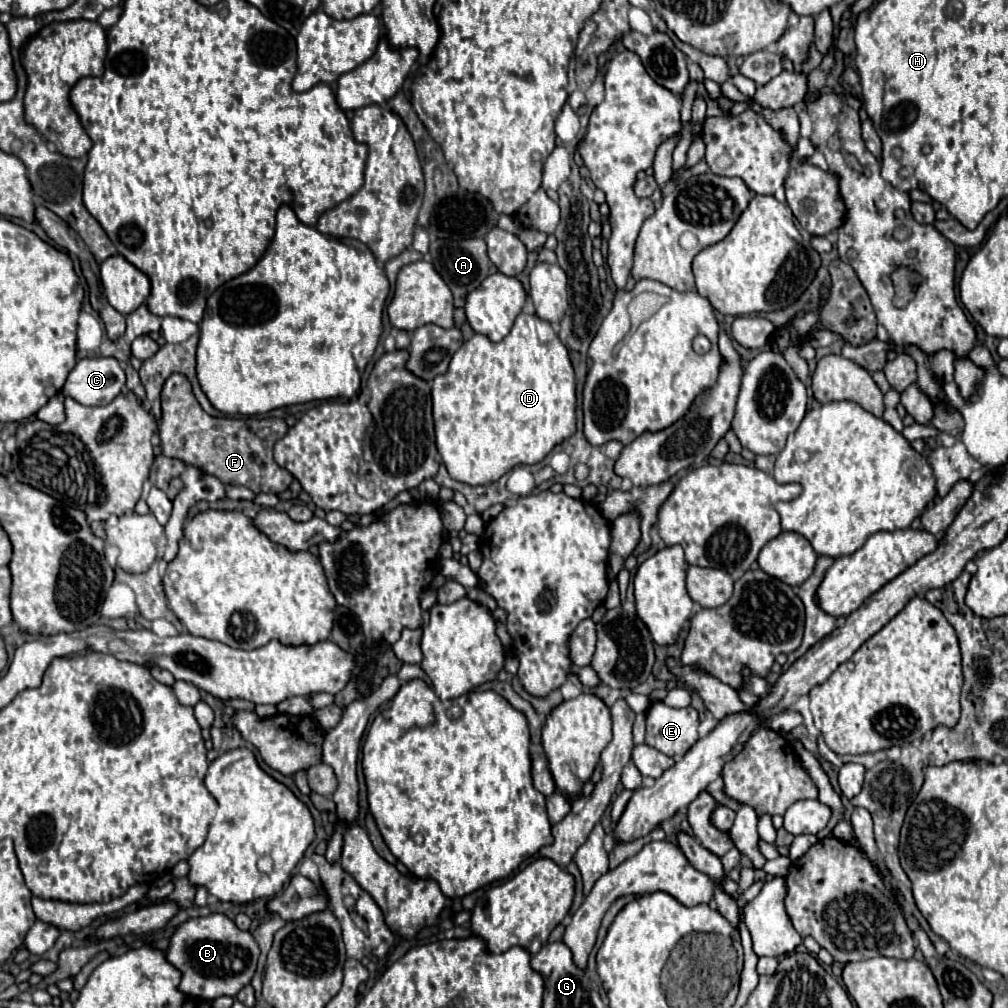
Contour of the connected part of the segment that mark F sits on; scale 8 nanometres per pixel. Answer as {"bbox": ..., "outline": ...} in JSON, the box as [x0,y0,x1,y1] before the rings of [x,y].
{"bbox":[158,374,294,494],"outline":[[[172,374],[162,388],[162,424],[158,428],[158,434],[162,440],[164,456],[178,458],[188,466],[196,466],[204,474],[216,476],[222,484],[246,486],[256,494],[260,494],[260,492],[280,494],[284,490],[288,490],[294,476],[290,472],[282,470],[272,458],[272,446],[276,444],[276,440],[280,440],[286,434],[286,430],[288,430],[288,426],[282,418],[212,418],[212,416],[208,416],[196,402],[196,398],[192,396],[190,382],[186,382],[186,378],[182,378],[182,374]]]}

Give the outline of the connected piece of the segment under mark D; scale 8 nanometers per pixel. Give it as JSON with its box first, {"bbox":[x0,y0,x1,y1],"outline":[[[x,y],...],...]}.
{"bbox":[432,314,576,486],"outline":[[[518,314],[510,334],[500,342],[490,342],[474,334],[452,356],[446,374],[432,384],[436,448],[450,476],[470,486],[486,486],[520,464],[540,462],[554,446],[576,432],[576,380],[568,350],[552,330],[550,322],[536,314]]]}

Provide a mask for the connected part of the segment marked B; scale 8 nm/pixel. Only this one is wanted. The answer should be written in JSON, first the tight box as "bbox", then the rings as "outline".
{"bbox":[166,914,260,1000],"outline":[[[210,914],[204,918],[190,918],[180,924],[166,950],[166,960],[182,974],[178,990],[186,996],[204,996],[214,1000],[218,996],[236,996],[246,984],[250,984],[260,948],[250,932],[242,932],[224,914]]]}

